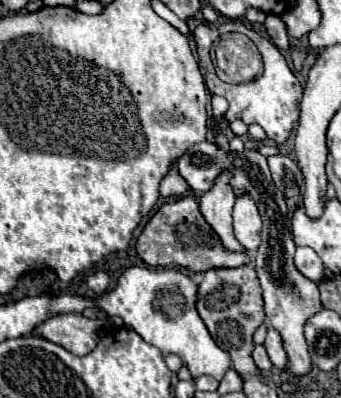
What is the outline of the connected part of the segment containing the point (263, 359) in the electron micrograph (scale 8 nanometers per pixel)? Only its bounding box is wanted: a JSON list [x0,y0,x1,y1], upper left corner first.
[253,346,273,370]

